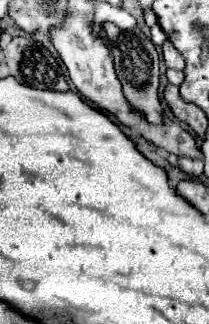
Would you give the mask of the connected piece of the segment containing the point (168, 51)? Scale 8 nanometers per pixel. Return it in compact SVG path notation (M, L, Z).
M164 41L164 45L162 45L162 57L164 57L164 63L166 63L168 69L178 69L178 71L184 69L184 59L182 59L182 55L180 55L180 53L172 47L172 43L168 43L168 41Z

